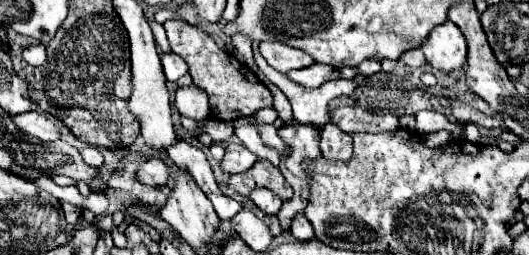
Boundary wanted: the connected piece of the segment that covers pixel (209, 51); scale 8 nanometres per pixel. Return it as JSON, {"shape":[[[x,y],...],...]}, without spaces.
{"shape":[[[167,20],[165,30],[167,30],[171,50],[187,62],[189,74],[193,76],[193,84],[203,88],[209,94],[211,112],[217,120],[237,120],[243,116],[253,116],[261,108],[273,106],[273,94],[269,92],[269,88],[249,68],[245,76],[243,64],[231,54],[225,54],[215,44],[215,40],[207,36],[201,28],[189,26],[187,22],[181,20]]]}

